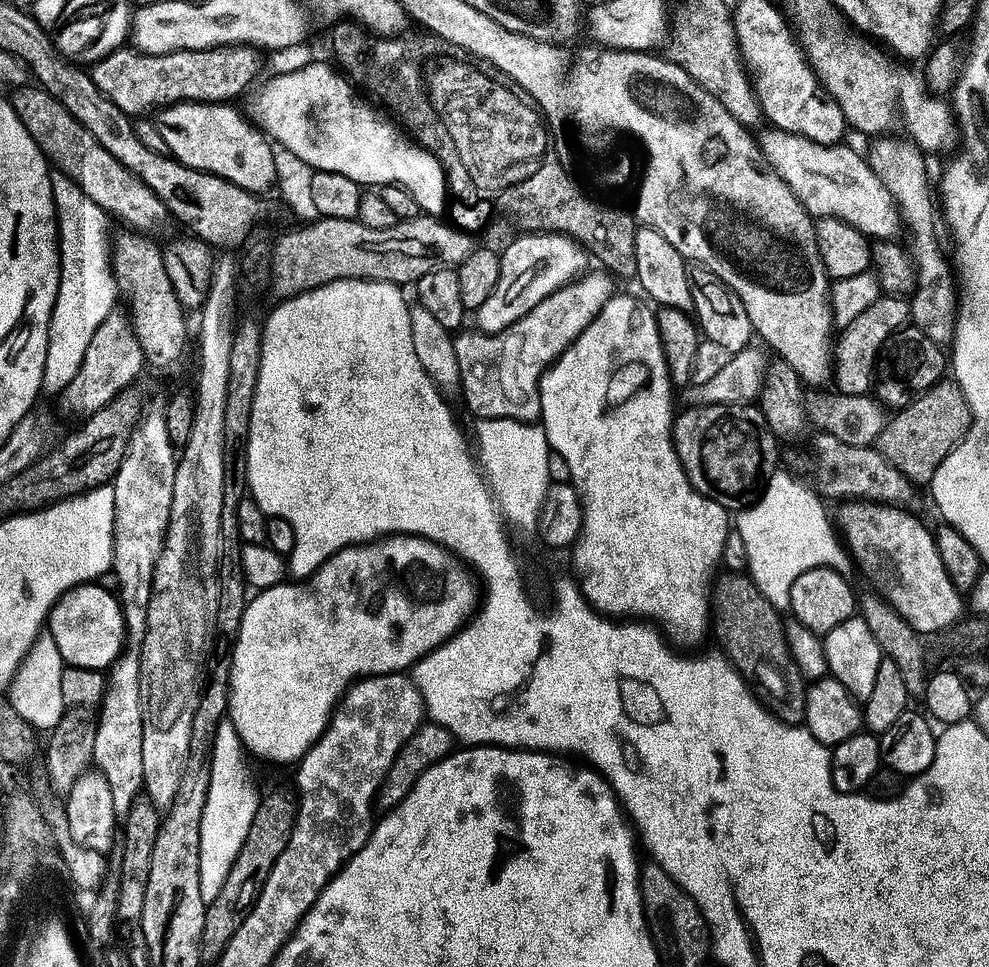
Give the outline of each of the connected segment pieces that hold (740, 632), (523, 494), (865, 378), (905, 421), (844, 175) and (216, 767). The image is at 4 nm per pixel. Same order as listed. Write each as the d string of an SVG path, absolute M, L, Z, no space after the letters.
M723 573L714 584L714 636L723 644L728 662L758 693L769 712L784 724L804 724L806 681L790 654L785 637L785 621L777 609L758 590L751 577Z
M480 420L480 460L502 499L508 500L508 520L516 528L535 529L539 522L540 511L549 488L553 485L550 478L550 456L553 452L548 439L539 423L523 424L517 420Z
M881 295L864 314L851 322L848 328L839 333L834 344L834 380L839 395L867 396L873 391L876 372L876 359L881 359L884 344L894 333L909 323L909 301L898 296Z
M941 382L917 396L912 403L899 409L887 421L878 441L878 450L884 455L886 462L890 462L890 466L894 466L894 470L902 473L913 486L920 486L920 484L928 486L931 485L934 474L938 474L938 466L946 462L948 455L962 443L964 435L970 429L972 429L972 411L966 402L966 394L962 394L960 385L955 382Z
M768 130L764 137L759 137L758 143L773 169L785 180L786 186L800 199L802 206L813 218L836 217L856 228L864 237L873 238L878 242L895 241L896 235L900 230L902 232L900 209L887 192L886 186L871 169L867 159L863 155L859 156L854 149L844 148L843 143L819 144L779 130Z
M232 738L229 744L217 743L212 750L211 782L201 828L200 880L202 898L207 905L218 898L219 891L226 885L262 799L261 793L256 793L255 786L248 781L243 756L246 756L245 751L236 738Z

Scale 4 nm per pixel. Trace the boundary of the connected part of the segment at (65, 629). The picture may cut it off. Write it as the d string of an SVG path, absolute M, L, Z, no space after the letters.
M93 582L75 588L56 603L50 617L50 633L65 665L107 673L126 650L128 624L124 621L124 608L99 583Z

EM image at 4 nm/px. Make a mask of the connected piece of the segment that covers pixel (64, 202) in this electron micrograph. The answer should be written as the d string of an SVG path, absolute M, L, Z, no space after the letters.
M60 174L53 179L52 189L56 195L56 207L58 209L58 235L60 237L60 289L58 290L58 300L54 306L54 314L50 322L50 346L46 350L46 374L44 375L44 392L52 395L52 398L59 397L61 392L66 390L66 386L70 386L70 382L74 382L74 378L78 378L78 370L82 370L82 362L86 362L86 350L90 346L90 342L94 342L94 334L98 330L98 326L102 326L102 322L106 322L106 318L113 312L112 304L118 297L118 289L115 274L113 272L113 249L110 247L110 238L108 242L108 220L109 217L98 205L90 200L83 191L75 184L74 181L68 179L65 175Z

